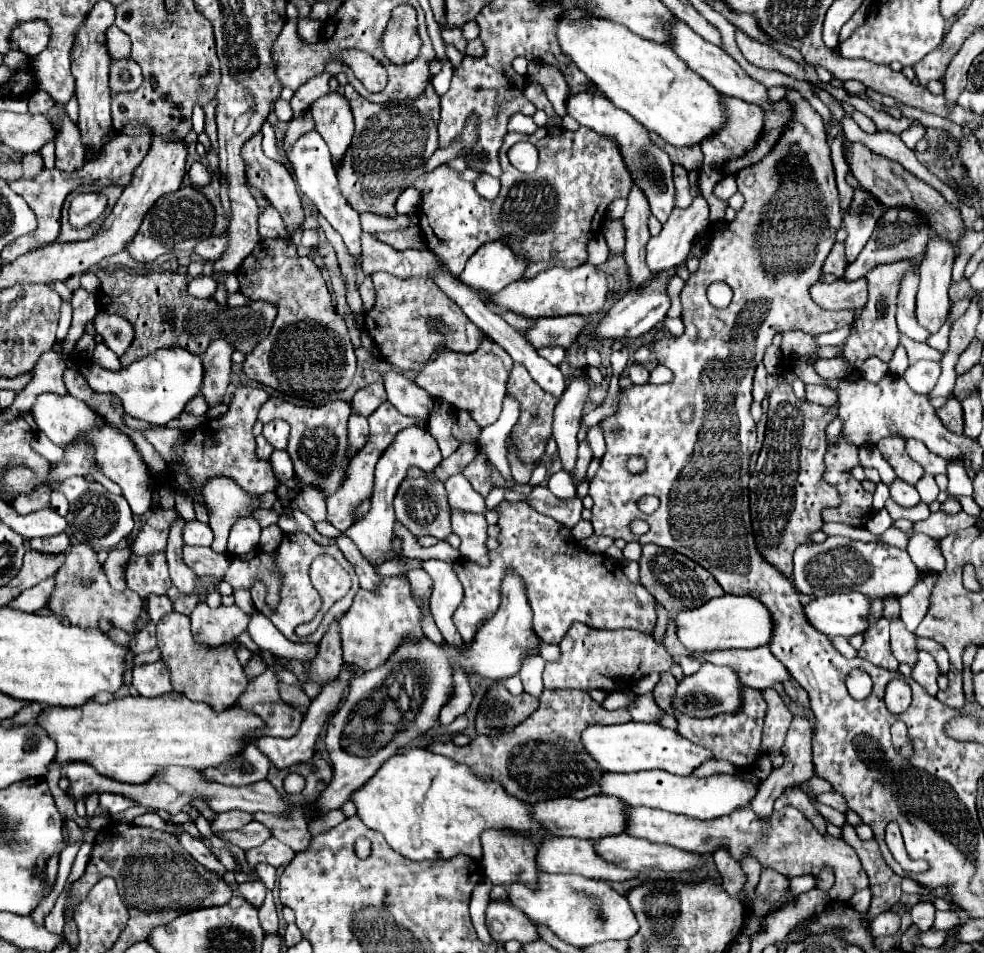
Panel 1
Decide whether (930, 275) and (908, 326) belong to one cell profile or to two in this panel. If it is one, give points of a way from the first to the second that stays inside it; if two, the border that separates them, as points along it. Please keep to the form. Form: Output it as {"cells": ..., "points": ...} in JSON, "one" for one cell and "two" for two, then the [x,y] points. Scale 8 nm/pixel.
{"cells":"two","points":[[917,269],[920,273],[920,281],[918,293],[916,294],[916,318],[921,327],[932,333]]}

